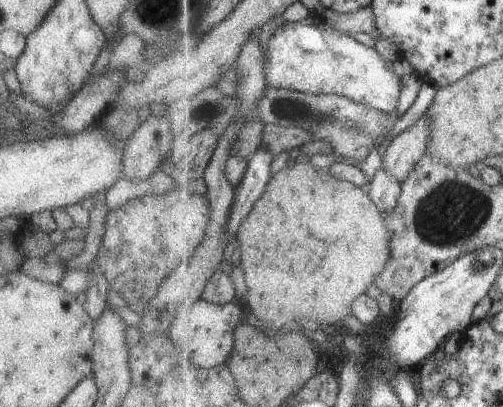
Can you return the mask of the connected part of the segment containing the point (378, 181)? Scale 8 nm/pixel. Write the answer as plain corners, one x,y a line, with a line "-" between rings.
388,170
378,171
369,186
369,194
382,210
382,213
392,212
400,204
403,194
403,183
398,176
390,174

